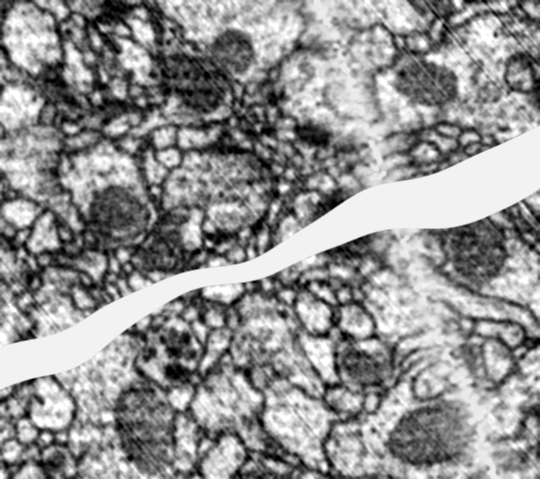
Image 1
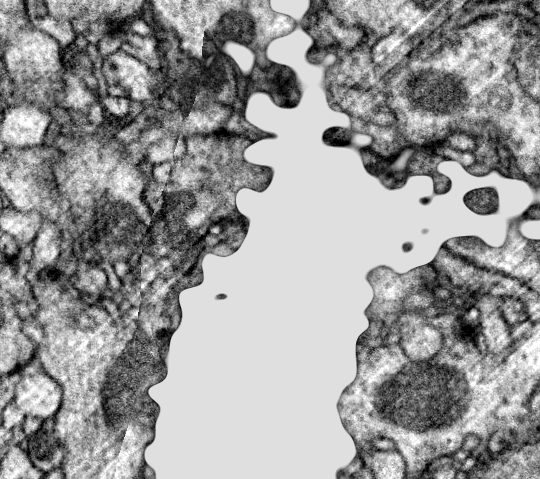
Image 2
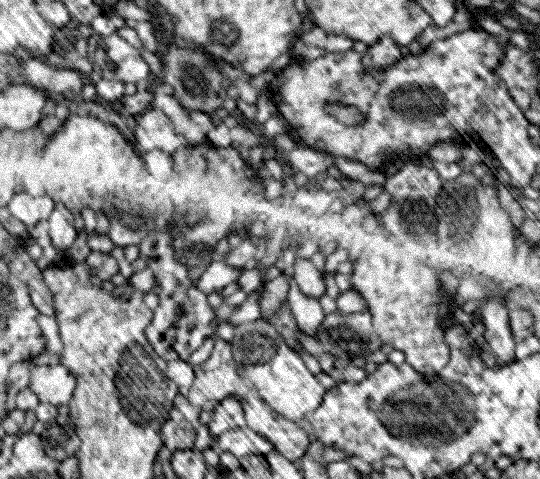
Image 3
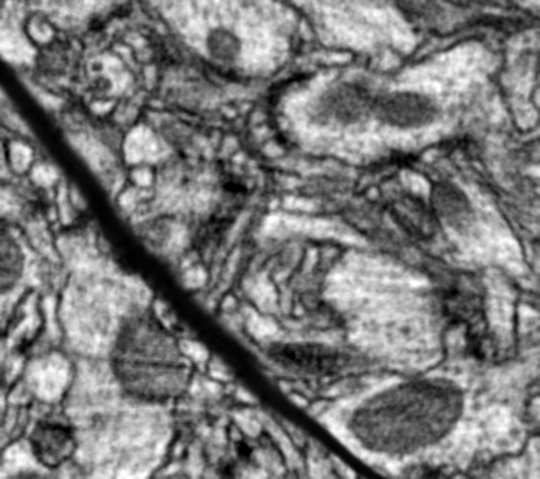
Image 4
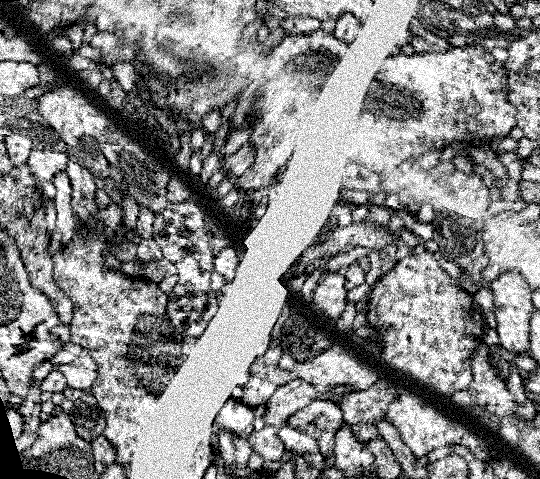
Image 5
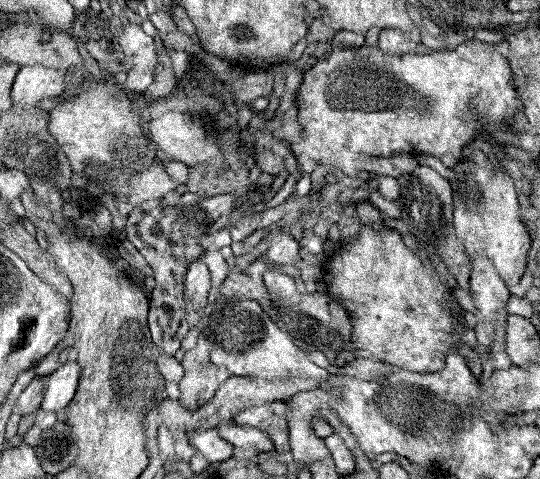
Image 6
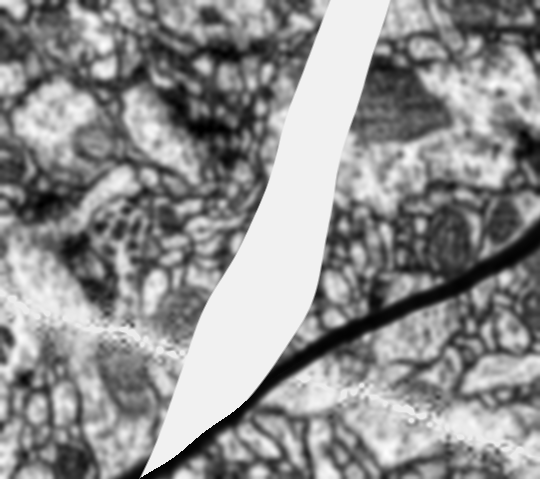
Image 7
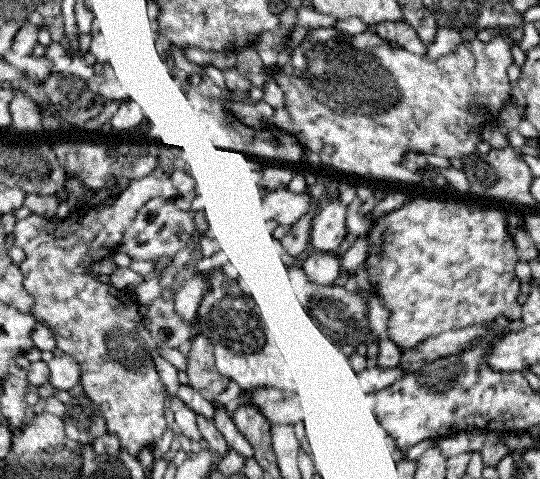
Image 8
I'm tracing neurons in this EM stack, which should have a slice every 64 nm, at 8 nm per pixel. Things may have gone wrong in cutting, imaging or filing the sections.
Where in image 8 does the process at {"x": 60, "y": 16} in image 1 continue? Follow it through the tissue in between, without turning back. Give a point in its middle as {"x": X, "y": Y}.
{"x": 25, "y": 40}

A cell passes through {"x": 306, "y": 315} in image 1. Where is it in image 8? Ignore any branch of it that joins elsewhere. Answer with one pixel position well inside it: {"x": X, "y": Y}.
{"x": 328, "y": 227}

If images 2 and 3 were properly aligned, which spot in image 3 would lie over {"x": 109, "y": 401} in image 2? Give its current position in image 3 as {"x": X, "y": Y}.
{"x": 121, "y": 389}

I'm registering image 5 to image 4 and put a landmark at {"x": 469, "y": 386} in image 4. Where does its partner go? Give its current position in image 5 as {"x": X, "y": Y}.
{"x": 505, "y": 411}

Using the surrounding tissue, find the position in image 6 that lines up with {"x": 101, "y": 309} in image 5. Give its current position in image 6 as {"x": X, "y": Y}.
{"x": 96, "y": 303}

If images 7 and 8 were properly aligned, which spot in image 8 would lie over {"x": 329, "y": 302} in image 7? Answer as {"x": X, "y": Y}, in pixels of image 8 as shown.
{"x": 316, "y": 252}

